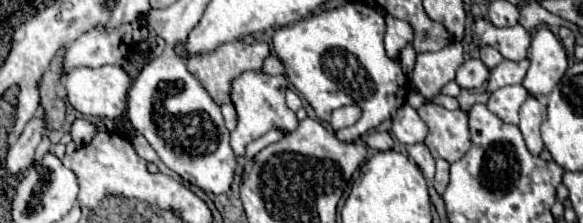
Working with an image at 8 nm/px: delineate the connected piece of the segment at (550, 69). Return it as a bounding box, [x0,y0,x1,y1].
[523,28,567,100]

